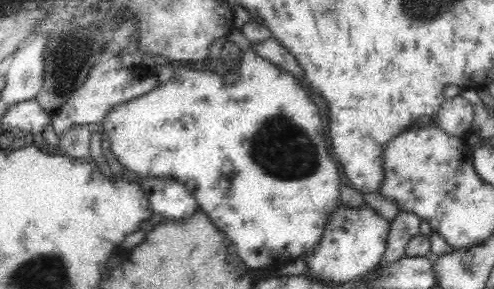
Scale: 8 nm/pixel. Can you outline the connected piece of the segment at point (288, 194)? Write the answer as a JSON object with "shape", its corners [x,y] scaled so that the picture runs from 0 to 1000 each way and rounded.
{"shape":[[[468,100],[457,121],[462,142],[476,145],[496,180],[488,215],[486,266],[478,284],[455,284],[449,263],[429,253],[427,242],[391,242],[387,235],[352,235],[350,263],[338,284],[320,287],[316,304],[259,353],[237,360],[209,408],[209,450],[221,464],[223,526],[245,567],[249,585],[273,599],[283,612],[346,612],[368,630],[379,657],[395,682],[401,716],[419,737],[419,747],[460,810],[476,855],[478,875],[492,903],[492,913],[508,934],[555,934],[571,917],[595,907],[603,886],[626,872],[654,817],[658,785],[678,723],[690,709],[688,651],[690,619],[680,564],[662,526],[658,457],[650,426],[646,377],[630,353],[626,318],[613,291],[589,253],[557,232],[549,215],[534,208],[510,173],[510,152],[492,128],[486,100]]]}

